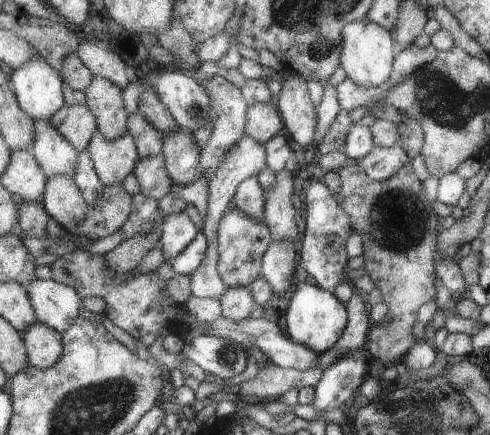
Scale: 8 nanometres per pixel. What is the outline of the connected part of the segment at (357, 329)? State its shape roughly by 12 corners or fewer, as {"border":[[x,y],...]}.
{"border":[[354,292],[348,326],[334,347],[319,354],[324,371],[348,352],[363,348],[370,330],[370,306]]}

